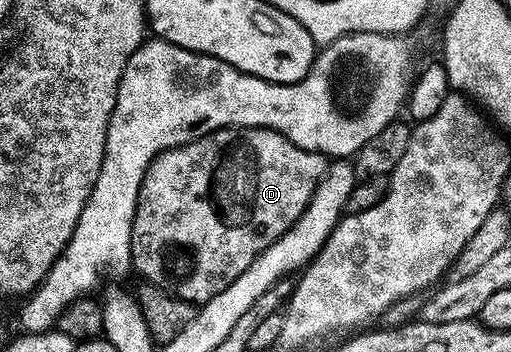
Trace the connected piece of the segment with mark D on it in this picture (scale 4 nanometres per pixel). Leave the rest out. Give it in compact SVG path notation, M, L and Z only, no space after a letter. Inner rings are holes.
M256 127L217 129L216 132L190 141L186 145L180 145L175 149L168 149L158 154L148 167L138 192L138 202L130 236L130 264L133 272L138 272L142 276L143 282L158 285L166 293L171 293L173 297L179 297L185 301L203 303L212 299L214 295L220 295L257 256L260 256L270 244L280 239L300 219L301 213L308 207L317 185L325 176L327 166L328 161L323 154L308 151L304 147L296 147L296 143L292 143L287 137L277 133L275 129L257 129Z

